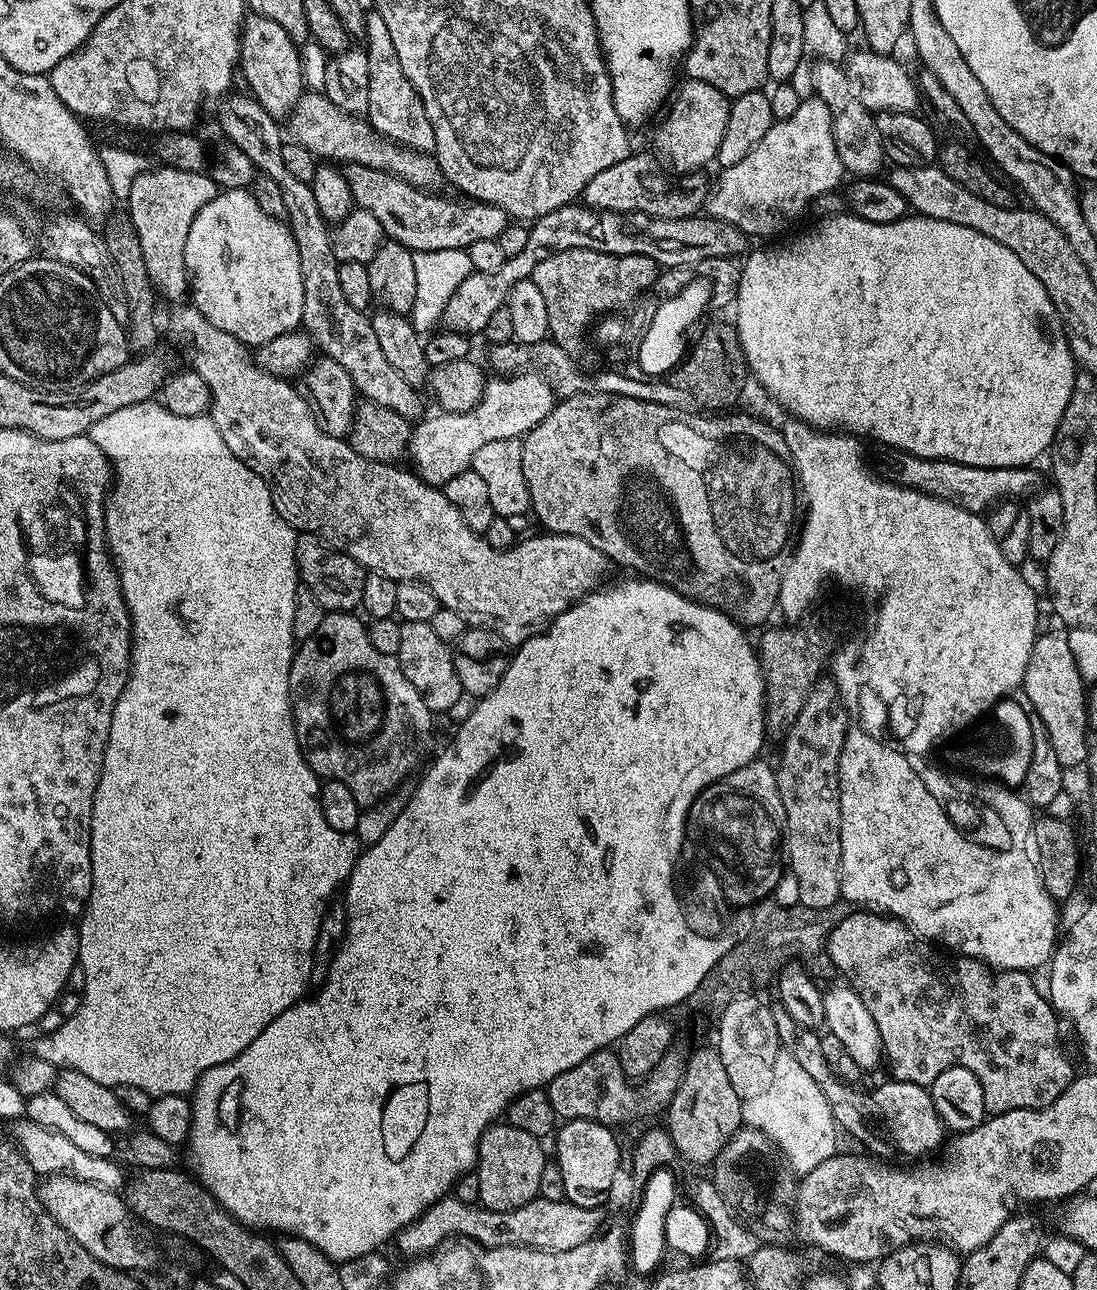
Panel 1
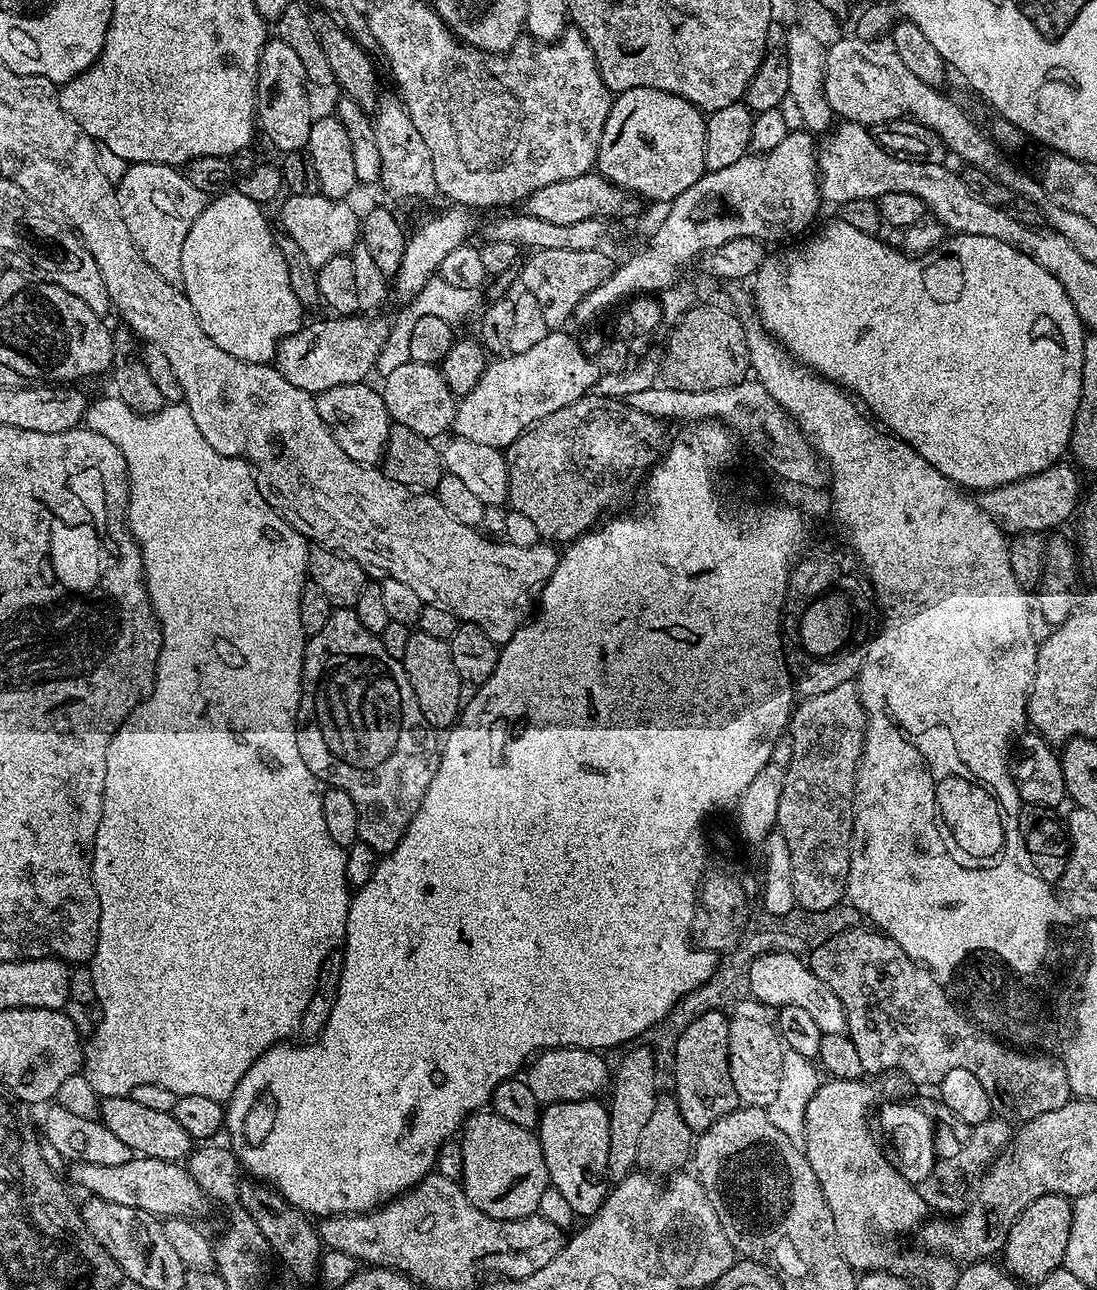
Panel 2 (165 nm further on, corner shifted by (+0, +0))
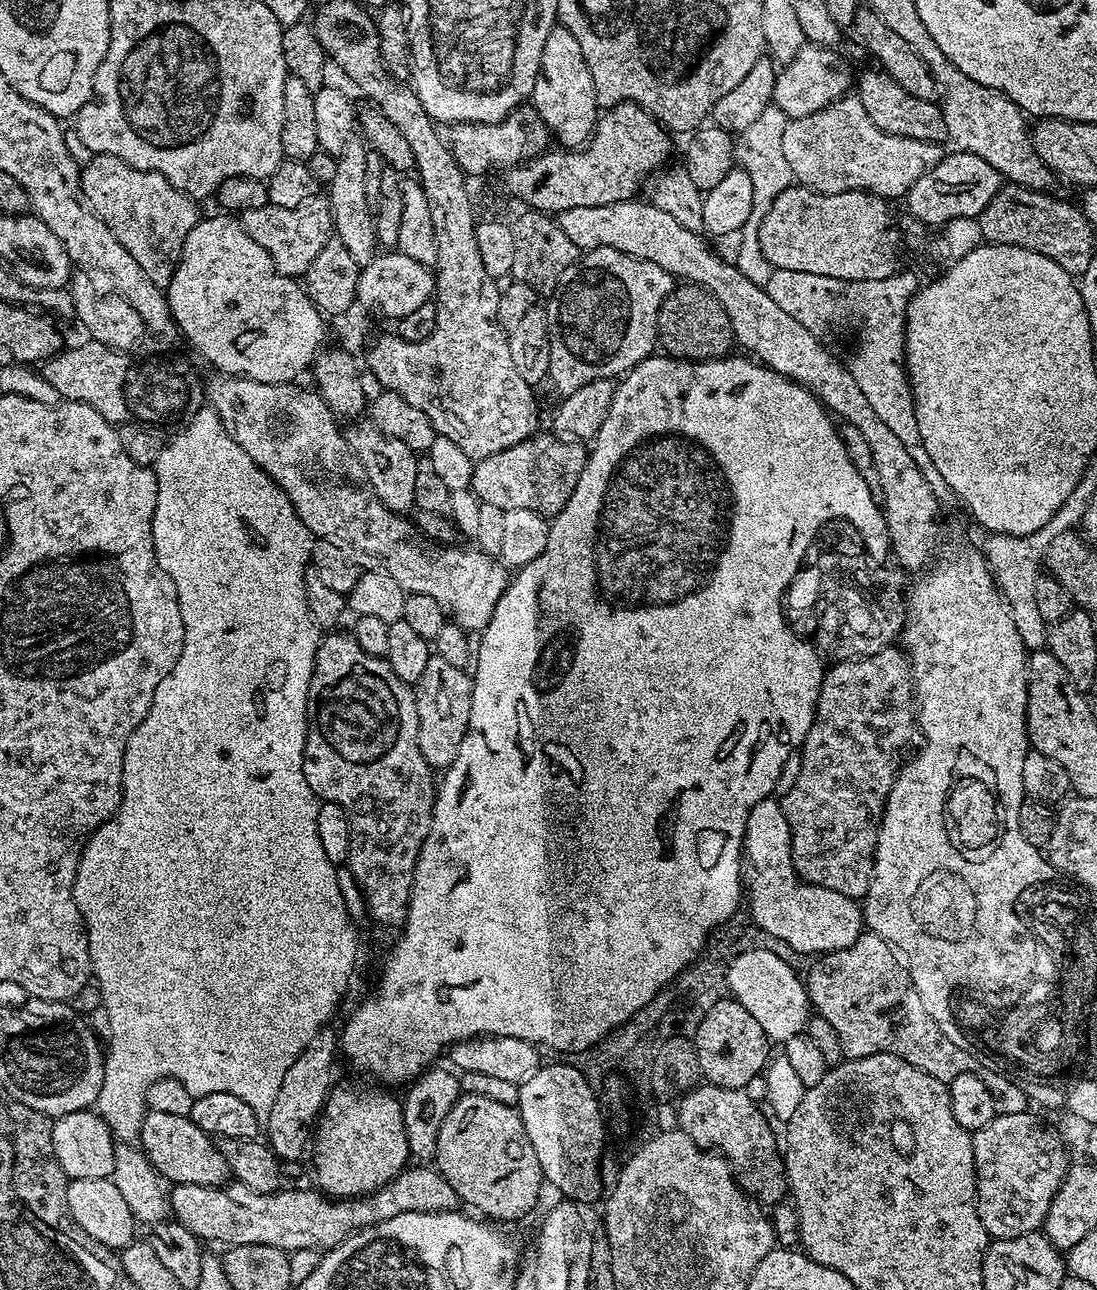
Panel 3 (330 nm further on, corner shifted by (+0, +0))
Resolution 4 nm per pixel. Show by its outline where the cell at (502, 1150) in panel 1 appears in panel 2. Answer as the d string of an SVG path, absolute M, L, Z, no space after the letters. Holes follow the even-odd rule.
M476 1110L465 1119L458 1143L462 1154L462 1187L474 1207L500 1220L524 1219L539 1213L542 1194L546 1194L550 1181L540 1138L533 1129L514 1126L514 1122L506 1122L497 1112Z

